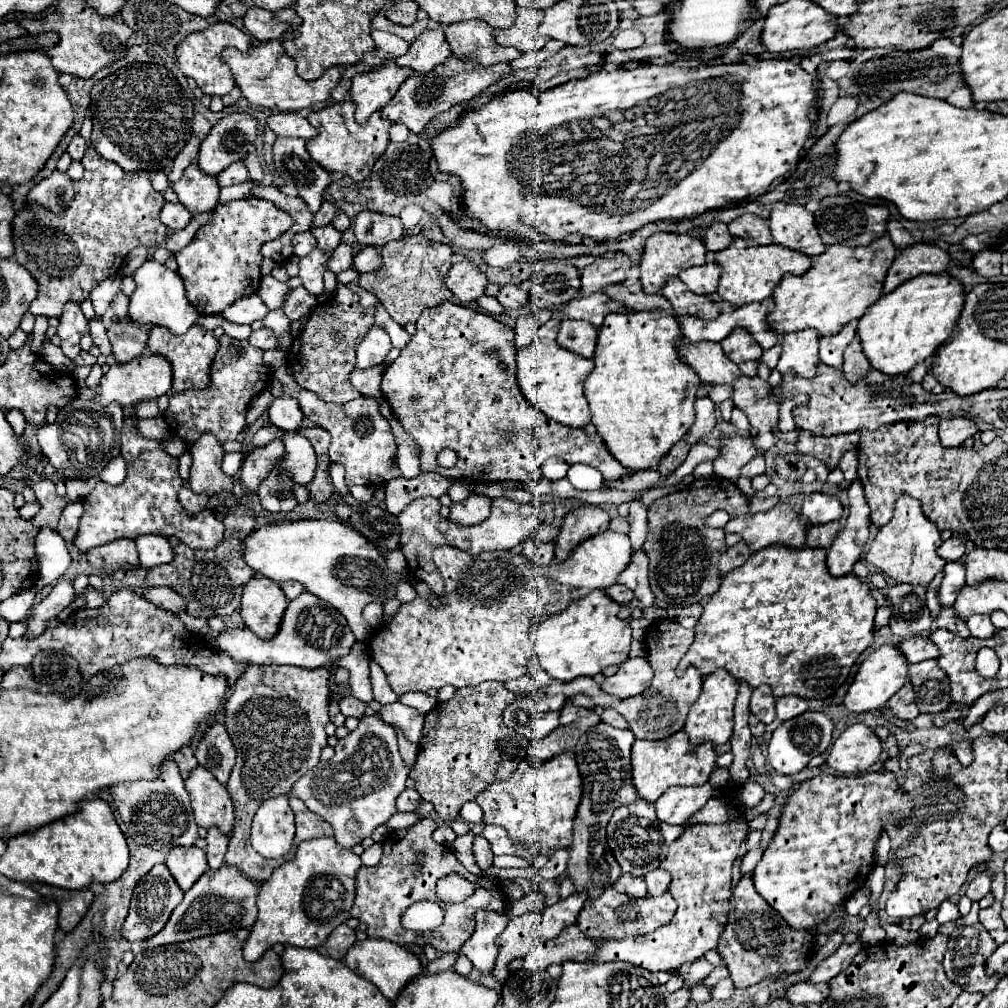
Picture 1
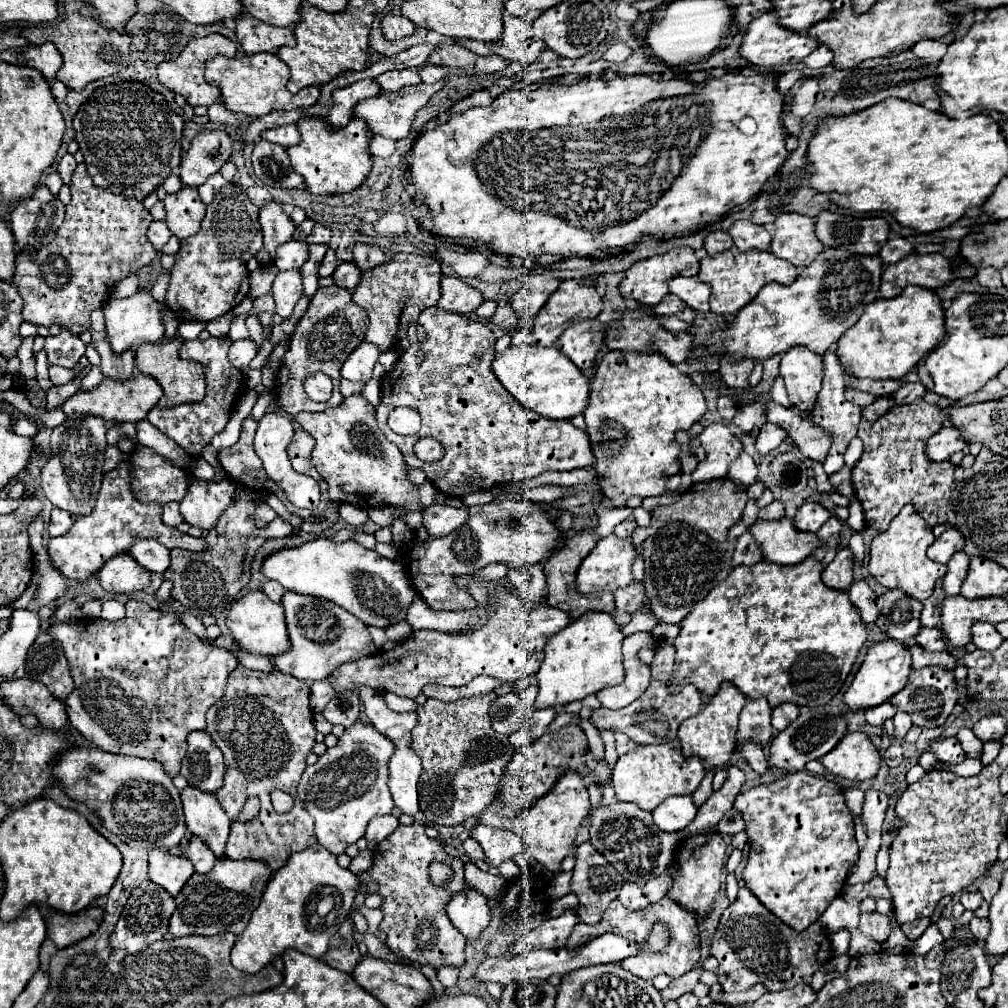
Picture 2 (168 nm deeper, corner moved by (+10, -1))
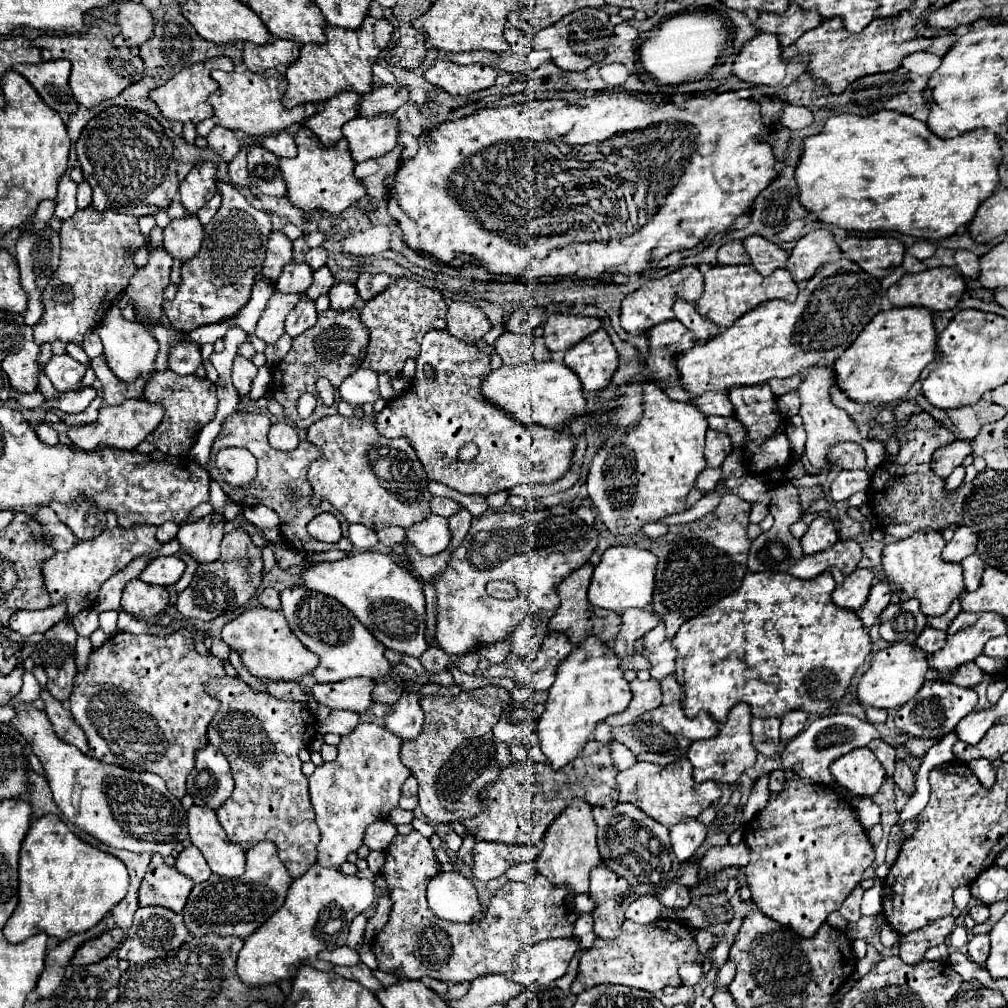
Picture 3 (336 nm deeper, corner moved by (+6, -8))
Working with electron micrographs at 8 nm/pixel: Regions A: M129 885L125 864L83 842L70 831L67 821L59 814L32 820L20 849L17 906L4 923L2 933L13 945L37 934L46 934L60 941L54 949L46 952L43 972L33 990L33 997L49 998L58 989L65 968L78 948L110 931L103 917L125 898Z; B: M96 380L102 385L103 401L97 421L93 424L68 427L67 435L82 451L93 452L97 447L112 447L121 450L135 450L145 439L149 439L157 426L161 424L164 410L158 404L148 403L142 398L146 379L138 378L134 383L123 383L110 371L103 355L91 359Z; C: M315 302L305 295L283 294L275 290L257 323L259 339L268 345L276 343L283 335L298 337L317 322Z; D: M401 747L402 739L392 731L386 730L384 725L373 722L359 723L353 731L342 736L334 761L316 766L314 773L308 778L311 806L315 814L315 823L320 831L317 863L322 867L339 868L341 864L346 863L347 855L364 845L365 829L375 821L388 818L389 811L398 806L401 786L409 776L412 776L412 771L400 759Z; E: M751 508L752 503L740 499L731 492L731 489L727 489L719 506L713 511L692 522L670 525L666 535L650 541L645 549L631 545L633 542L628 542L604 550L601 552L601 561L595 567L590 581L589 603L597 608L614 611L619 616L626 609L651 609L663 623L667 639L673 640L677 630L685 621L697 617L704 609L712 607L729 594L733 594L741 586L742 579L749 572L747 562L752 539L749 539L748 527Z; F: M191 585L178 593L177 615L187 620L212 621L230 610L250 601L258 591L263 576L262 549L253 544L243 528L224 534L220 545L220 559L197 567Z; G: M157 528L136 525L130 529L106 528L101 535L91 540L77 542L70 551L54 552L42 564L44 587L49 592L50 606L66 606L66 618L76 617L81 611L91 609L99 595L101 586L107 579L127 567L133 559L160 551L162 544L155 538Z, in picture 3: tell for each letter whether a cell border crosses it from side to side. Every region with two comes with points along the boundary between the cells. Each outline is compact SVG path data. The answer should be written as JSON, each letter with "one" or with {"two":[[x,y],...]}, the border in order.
{"A":{"two":[[102,920],[94,926],[82,932],[71,934],[60,941]]},"B":{"two":[[141,398],[129,398],[118,404],[102,406]]},"C":{"two":[[301,296],[285,318],[283,323],[284,331]]},"D":"one","E":{"two":[[648,546],[657,559],[651,608]]},"F":"one","G":"one"}

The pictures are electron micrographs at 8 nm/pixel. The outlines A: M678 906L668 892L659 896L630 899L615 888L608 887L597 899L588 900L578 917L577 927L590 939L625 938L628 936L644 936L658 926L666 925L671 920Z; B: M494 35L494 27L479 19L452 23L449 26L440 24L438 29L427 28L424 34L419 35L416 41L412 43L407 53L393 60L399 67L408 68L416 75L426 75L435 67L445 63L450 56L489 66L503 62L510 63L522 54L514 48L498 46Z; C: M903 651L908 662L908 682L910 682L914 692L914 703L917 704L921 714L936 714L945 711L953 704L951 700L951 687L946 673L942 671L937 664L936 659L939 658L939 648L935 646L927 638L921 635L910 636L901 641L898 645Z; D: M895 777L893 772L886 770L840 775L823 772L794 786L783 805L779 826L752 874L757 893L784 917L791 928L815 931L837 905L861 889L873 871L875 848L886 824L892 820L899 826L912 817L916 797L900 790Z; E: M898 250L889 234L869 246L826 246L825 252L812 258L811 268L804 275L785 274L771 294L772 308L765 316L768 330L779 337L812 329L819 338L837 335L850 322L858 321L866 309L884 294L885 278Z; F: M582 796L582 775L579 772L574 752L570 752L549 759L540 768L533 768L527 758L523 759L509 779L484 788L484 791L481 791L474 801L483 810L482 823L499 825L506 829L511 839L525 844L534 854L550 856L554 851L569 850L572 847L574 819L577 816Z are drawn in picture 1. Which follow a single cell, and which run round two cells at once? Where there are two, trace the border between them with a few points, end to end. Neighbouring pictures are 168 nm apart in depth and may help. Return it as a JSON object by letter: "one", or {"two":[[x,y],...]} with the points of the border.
{"A":"one","B":{"two":[[446,26],[444,36],[451,55]]},"C":{"two":[[935,660],[927,658],[920,662],[908,664]]},"D":"one","E":"one","F":"one"}

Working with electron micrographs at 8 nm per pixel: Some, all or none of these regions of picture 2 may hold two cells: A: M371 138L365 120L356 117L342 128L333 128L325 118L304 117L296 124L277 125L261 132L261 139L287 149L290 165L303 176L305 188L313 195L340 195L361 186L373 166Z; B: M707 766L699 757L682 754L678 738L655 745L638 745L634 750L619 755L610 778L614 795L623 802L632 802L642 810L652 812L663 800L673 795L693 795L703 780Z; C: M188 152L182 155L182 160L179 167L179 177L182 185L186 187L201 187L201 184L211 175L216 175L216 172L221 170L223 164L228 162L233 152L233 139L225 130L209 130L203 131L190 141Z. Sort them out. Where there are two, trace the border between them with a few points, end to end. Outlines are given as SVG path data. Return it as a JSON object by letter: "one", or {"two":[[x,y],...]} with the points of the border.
{"A":{"two":[[296,124],[300,139],[295,145],[285,148]]},"B":"one","C":"one"}

